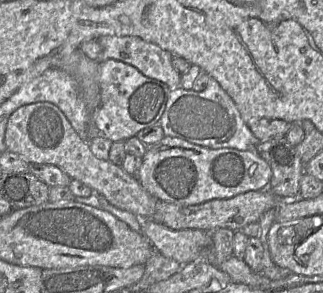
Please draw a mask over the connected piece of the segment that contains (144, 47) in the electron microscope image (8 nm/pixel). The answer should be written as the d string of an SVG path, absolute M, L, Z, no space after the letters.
M101 36L97 39L102 51L97 61L119 60L137 68L142 74L165 83L169 88L179 87L181 74L172 65L172 55L154 43L137 36Z

